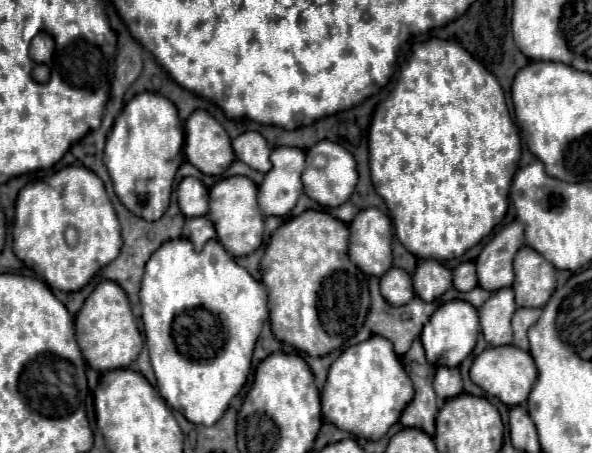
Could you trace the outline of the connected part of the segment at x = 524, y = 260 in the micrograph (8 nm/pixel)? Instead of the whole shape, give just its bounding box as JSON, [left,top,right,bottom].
[512,246,556,308]

